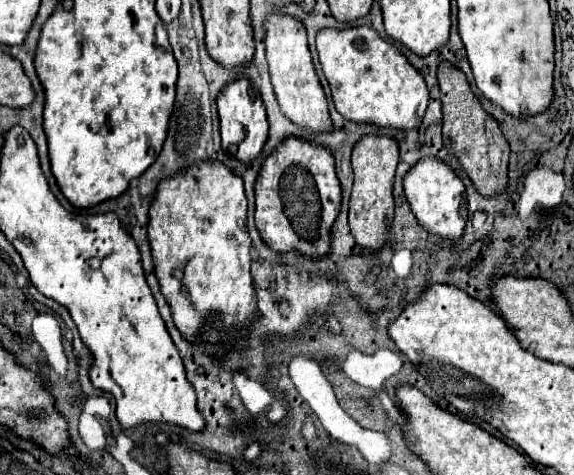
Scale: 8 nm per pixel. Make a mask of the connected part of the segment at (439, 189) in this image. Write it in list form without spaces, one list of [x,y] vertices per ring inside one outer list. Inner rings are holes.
[[[433,155],[419,159],[405,173],[403,189],[411,211],[429,233],[437,233],[445,239],[459,239],[463,235],[467,223],[467,193],[461,177],[457,177],[457,173],[447,163]]]

